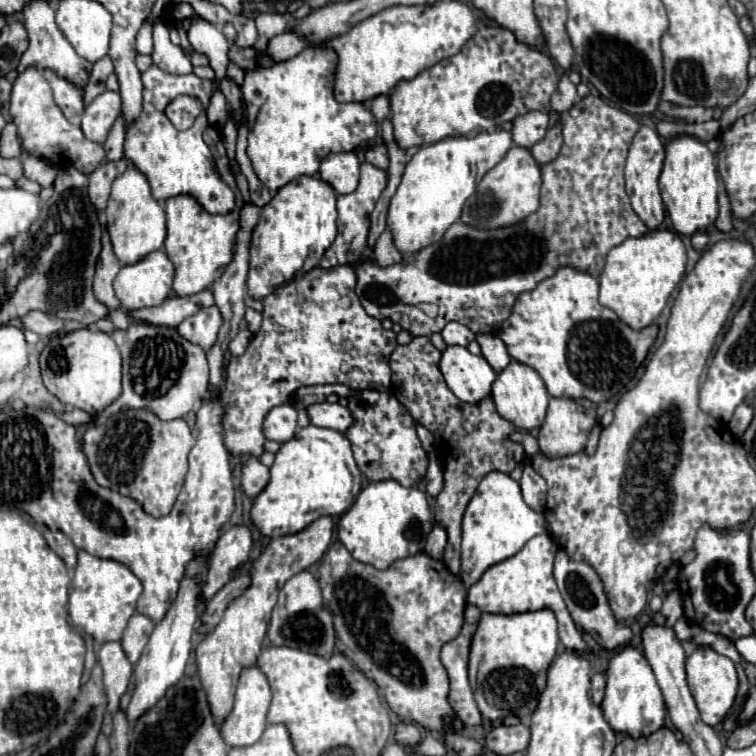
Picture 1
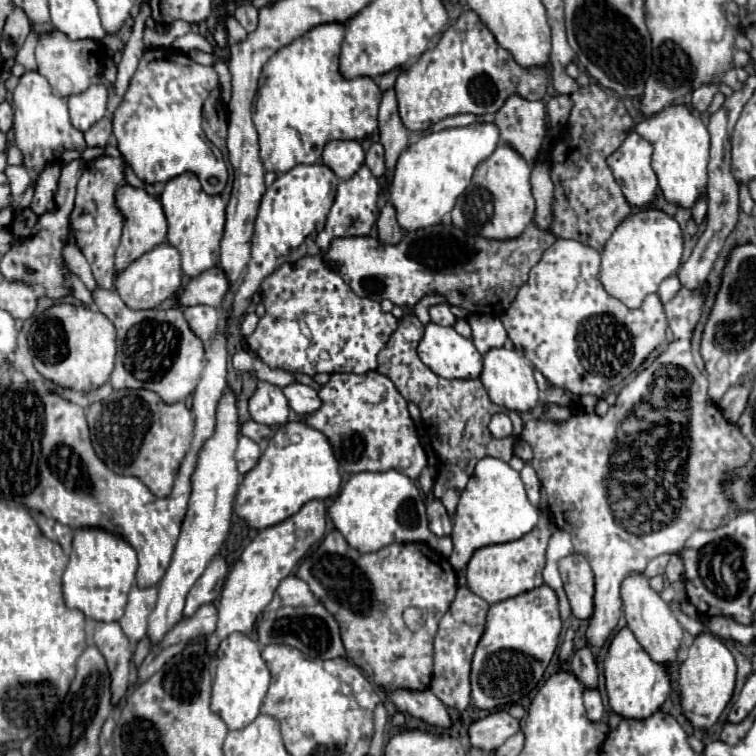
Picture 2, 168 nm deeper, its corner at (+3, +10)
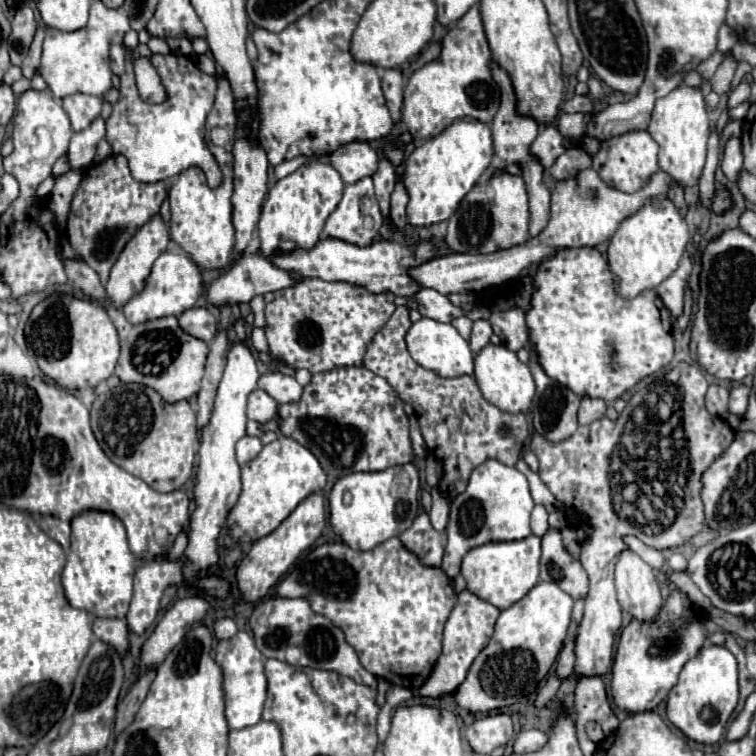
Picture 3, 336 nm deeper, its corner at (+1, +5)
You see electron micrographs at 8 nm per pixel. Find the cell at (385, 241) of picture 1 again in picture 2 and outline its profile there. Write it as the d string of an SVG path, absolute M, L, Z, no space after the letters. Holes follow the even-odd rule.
M389 201L381 209L381 215L377 219L377 231L379 231L379 239L385 243L391 243L391 245L401 241L401 237L403 237L403 231L395 219L395 207Z

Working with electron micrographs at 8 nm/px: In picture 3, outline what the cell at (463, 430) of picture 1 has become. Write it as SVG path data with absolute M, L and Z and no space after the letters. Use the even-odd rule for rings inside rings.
M397 306L391 320L383 330L379 330L365 354L365 368L385 378L391 388L399 394L399 398L415 408L421 434L425 438L427 448L435 458L443 464L443 478L439 482L439 490L445 498L455 500L469 482L471 472L489 458L495 458L507 466L515 466L519 460L519 452L529 436L529 426L523 414L507 414L497 406L489 404L477 382L471 376L461 378L441 378L439 374L421 368L407 350L405 334L411 328L409 310L405 306ZM507 426L511 430L509 436L499 436L499 428Z

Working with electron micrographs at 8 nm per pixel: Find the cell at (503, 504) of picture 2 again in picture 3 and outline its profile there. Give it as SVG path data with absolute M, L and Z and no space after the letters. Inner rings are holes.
M487 460L477 466L469 478L469 486L451 502L451 514L447 524L447 546L441 568L449 578L455 578L461 570L463 556L487 542L521 540L531 534L529 516L533 510L533 498L529 494L527 478L513 466L499 460Z

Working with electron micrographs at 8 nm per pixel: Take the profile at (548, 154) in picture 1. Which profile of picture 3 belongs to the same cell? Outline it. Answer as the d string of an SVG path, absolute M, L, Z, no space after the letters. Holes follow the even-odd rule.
M573 96L571 100L563 102L563 106L561 106L561 112L565 112L565 114L575 114L575 112L589 114L591 110L593 110L593 104L587 96Z

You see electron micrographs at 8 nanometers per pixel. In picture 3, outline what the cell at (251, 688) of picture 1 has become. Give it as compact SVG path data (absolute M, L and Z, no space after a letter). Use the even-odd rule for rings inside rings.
M237 632L229 640L221 640L215 648L215 662L223 670L225 690L225 718L231 730L253 726L261 720L261 712L267 700L267 678L263 670L263 656L255 648L253 638L247 632Z

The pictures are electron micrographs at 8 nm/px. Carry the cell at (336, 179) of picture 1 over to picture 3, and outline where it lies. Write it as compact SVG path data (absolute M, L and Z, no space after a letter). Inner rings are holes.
M349 142L329 154L329 164L339 170L345 184L353 184L377 170L377 152L367 142Z

